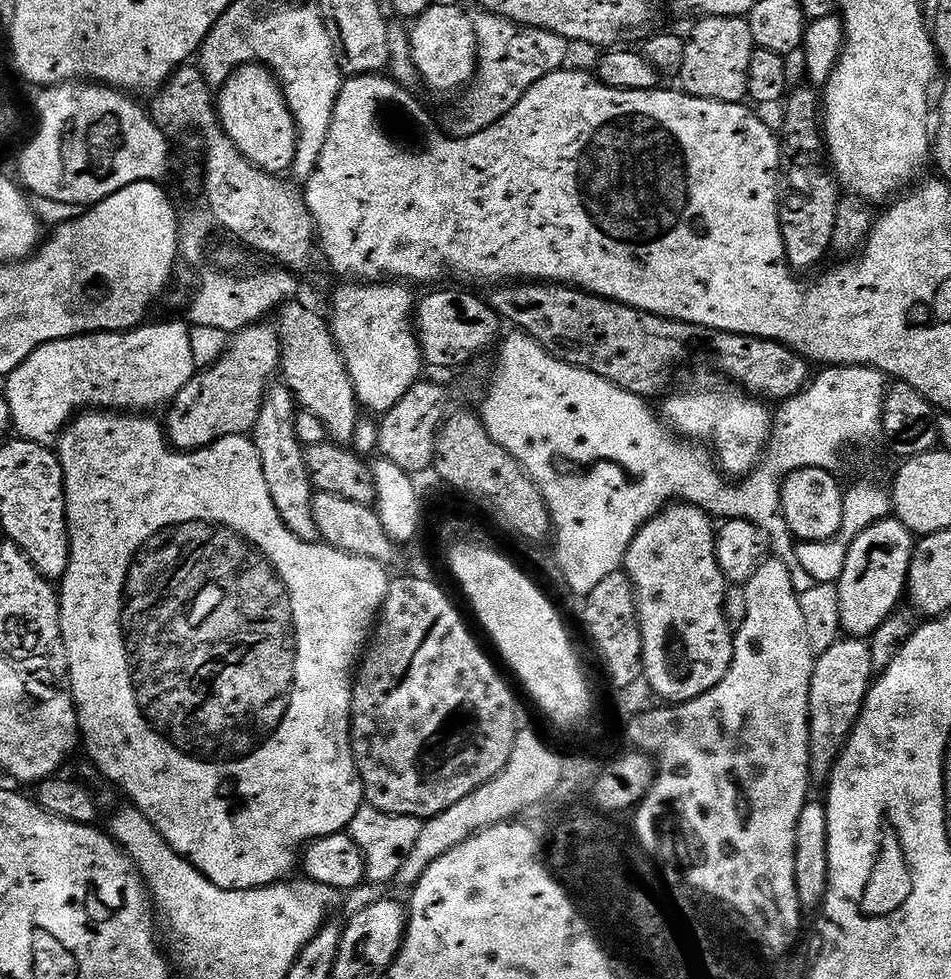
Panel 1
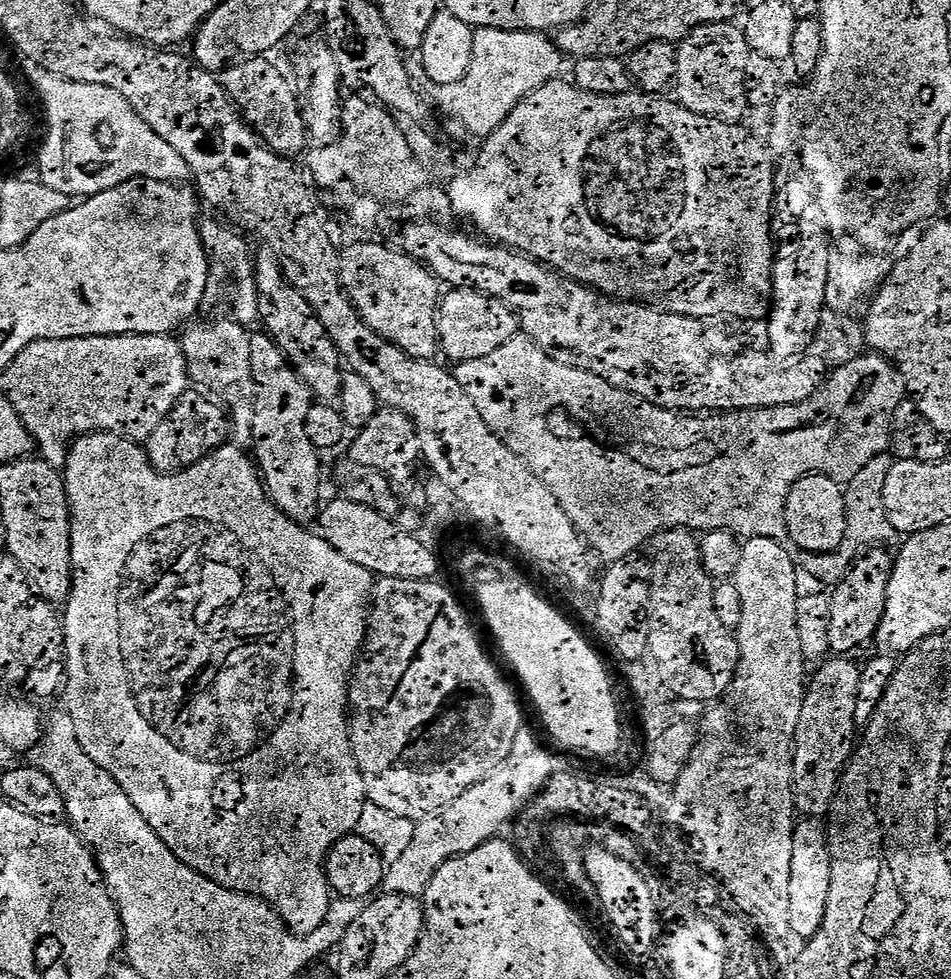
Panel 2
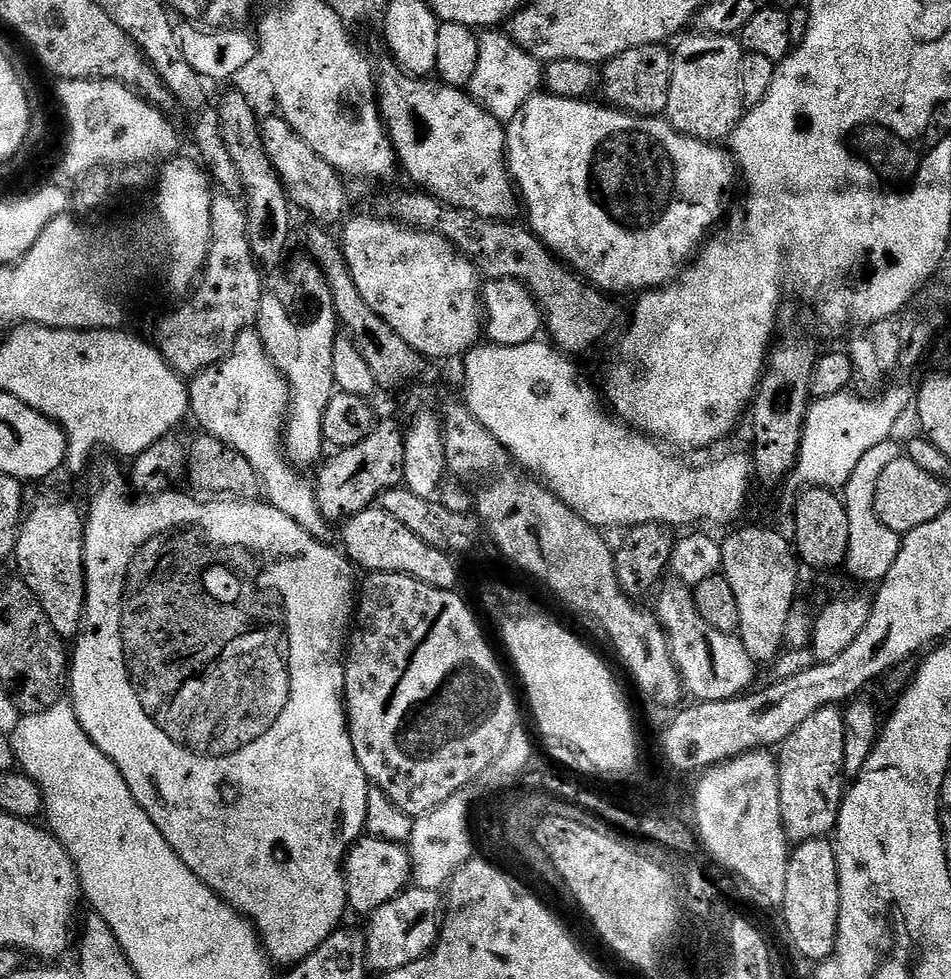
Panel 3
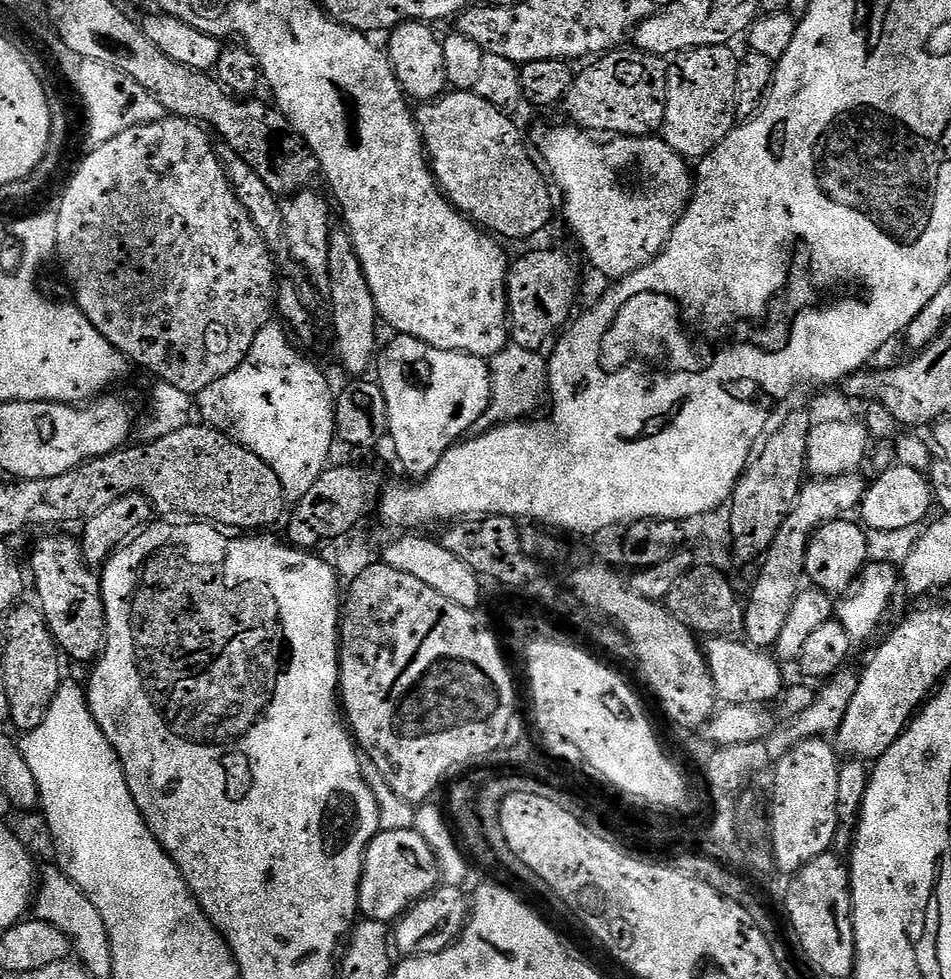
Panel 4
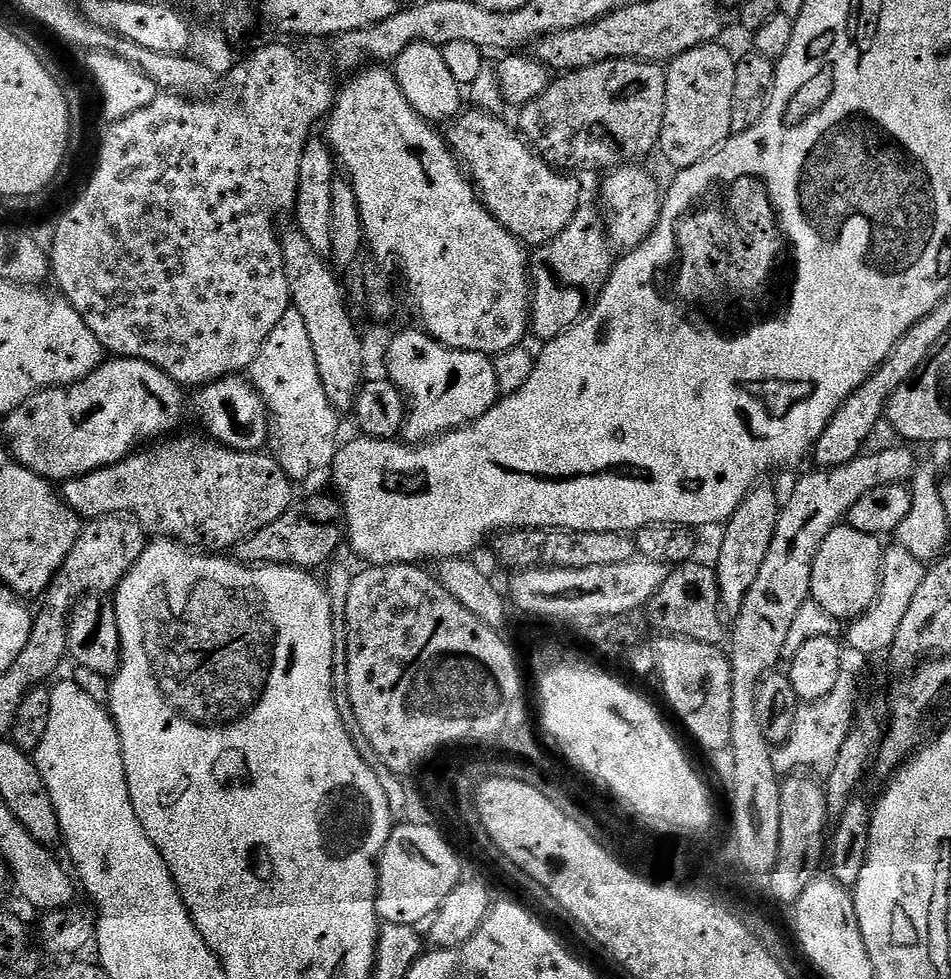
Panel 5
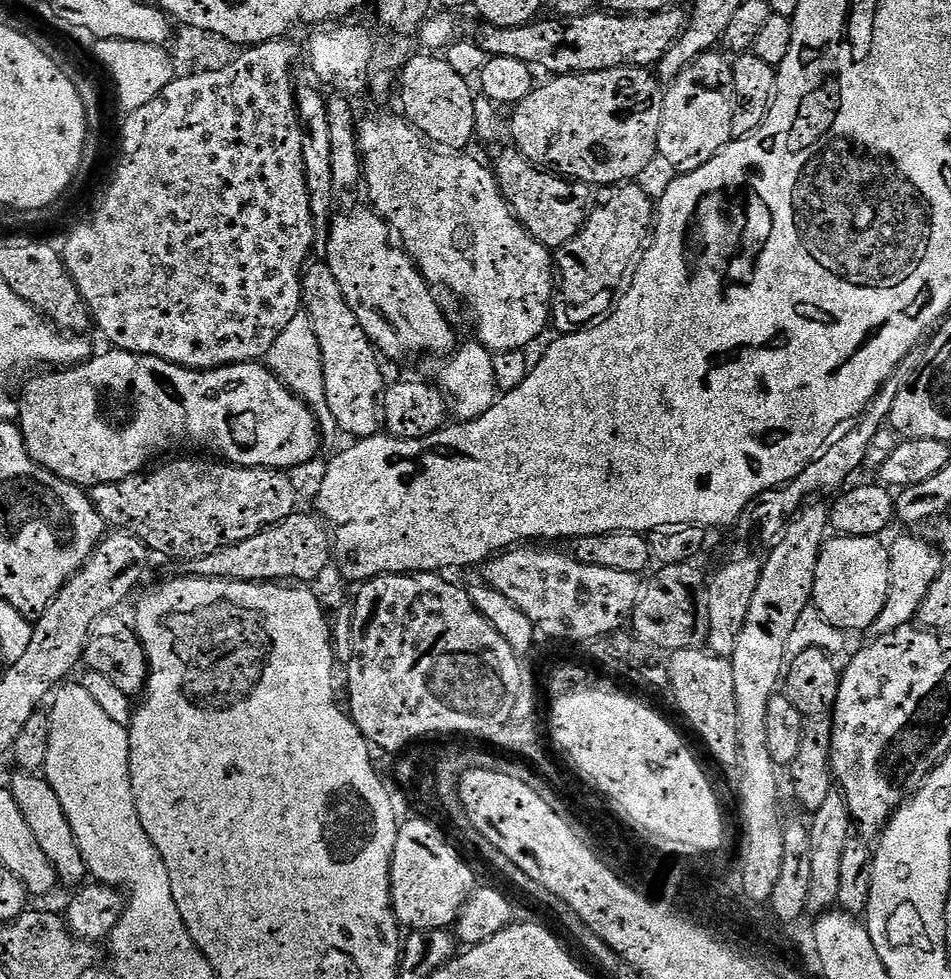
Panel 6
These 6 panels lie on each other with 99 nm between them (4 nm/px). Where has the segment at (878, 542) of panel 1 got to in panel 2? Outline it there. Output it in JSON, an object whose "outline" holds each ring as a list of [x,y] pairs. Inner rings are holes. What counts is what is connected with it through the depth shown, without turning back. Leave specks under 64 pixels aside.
{"outline":[[[873,546],[863,554],[857,556],[852,563],[851,570],[841,584],[831,589],[832,600],[827,601],[828,605],[828,647],[836,654],[852,654],[855,648],[860,648],[864,643],[871,641],[876,635],[878,626],[882,622],[882,614],[886,606],[886,590],[892,577],[892,566],[894,563],[893,553],[887,552],[887,547]]]}

